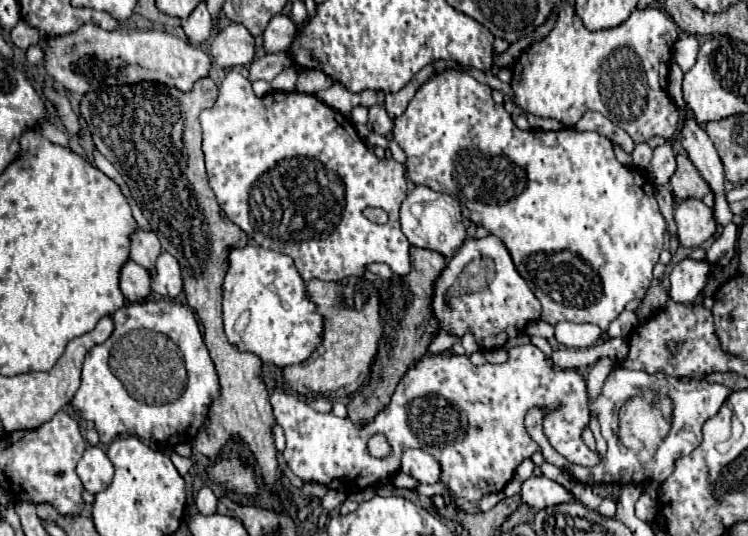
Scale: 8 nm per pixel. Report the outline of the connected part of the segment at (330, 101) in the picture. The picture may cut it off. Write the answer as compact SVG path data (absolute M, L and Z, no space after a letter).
M334 82L330 88L322 90L316 94L322 102L326 102L330 108L348 114L354 106L360 104L360 94L352 94L350 90L344 90L344 86L340 86L340 82Z

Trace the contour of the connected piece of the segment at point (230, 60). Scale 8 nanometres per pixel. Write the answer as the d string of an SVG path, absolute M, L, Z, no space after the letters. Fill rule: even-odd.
M232 22L230 26L218 32L218 36L212 42L210 54L214 58L214 66L222 70L230 70L234 66L246 66L254 60L256 54L254 36L246 26Z

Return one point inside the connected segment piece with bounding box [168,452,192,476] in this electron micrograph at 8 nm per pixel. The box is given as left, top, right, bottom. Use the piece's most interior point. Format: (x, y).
(183, 464)

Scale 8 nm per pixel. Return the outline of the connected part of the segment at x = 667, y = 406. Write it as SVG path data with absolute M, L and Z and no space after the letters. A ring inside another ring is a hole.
M616 368L604 382L602 394L592 400L592 412L600 418L602 436L608 442L608 454L602 464L596 468L576 466L566 462L562 454L558 454L548 442L543 432L543 420L546 410L536 406L526 416L526 428L530 436L540 444L546 462L564 468L574 480L594 486L594 484L644 484L648 480L664 482L672 470L676 458L688 454L702 442L702 424L712 418L720 406L726 402L732 390L720 384L710 384L706 380L684 380L684 378L668 378L666 374L644 376L642 394L624 400L624 374L646 374L642 370L624 370Z

